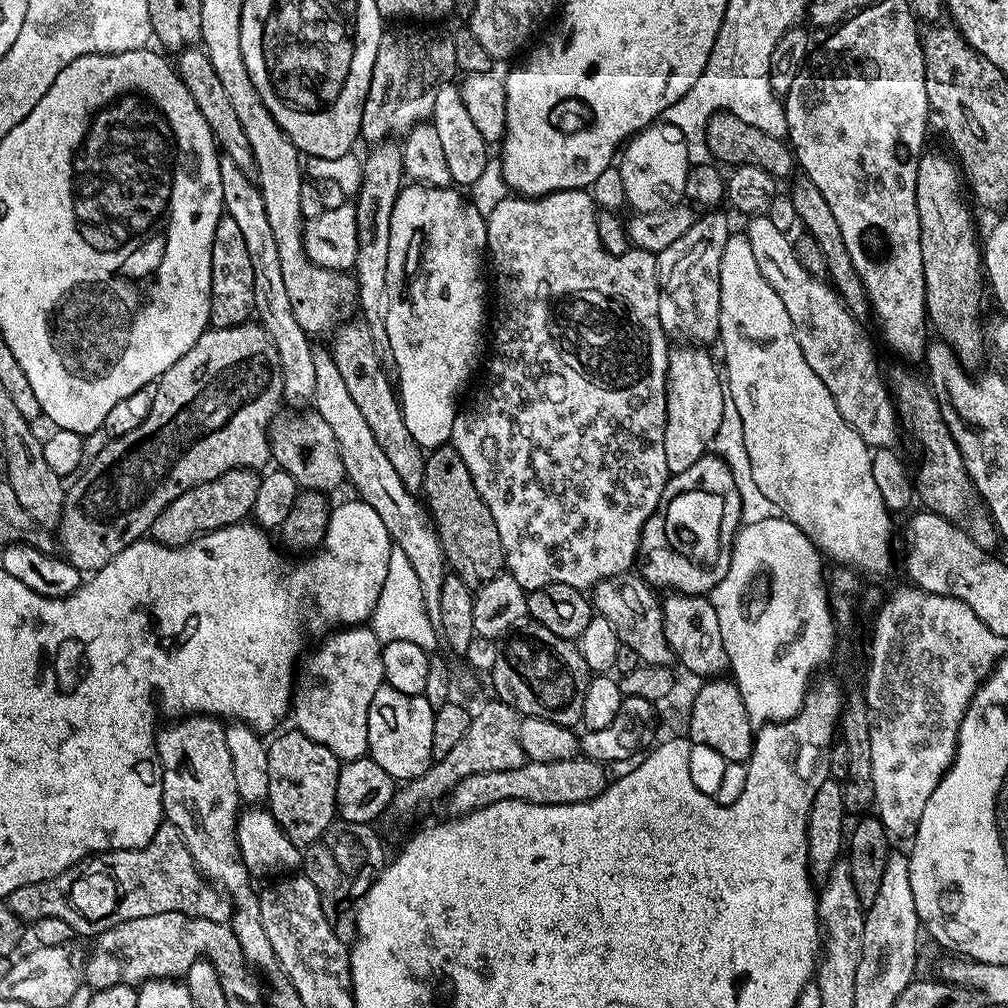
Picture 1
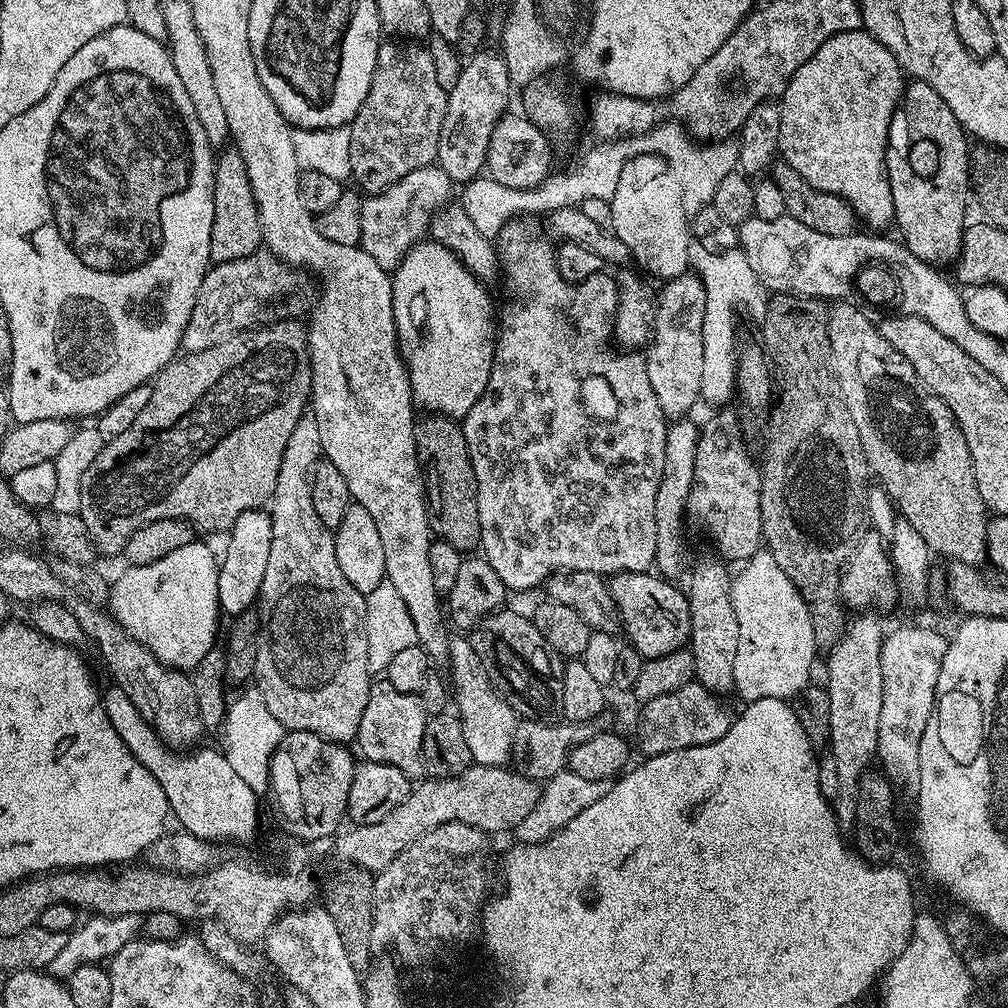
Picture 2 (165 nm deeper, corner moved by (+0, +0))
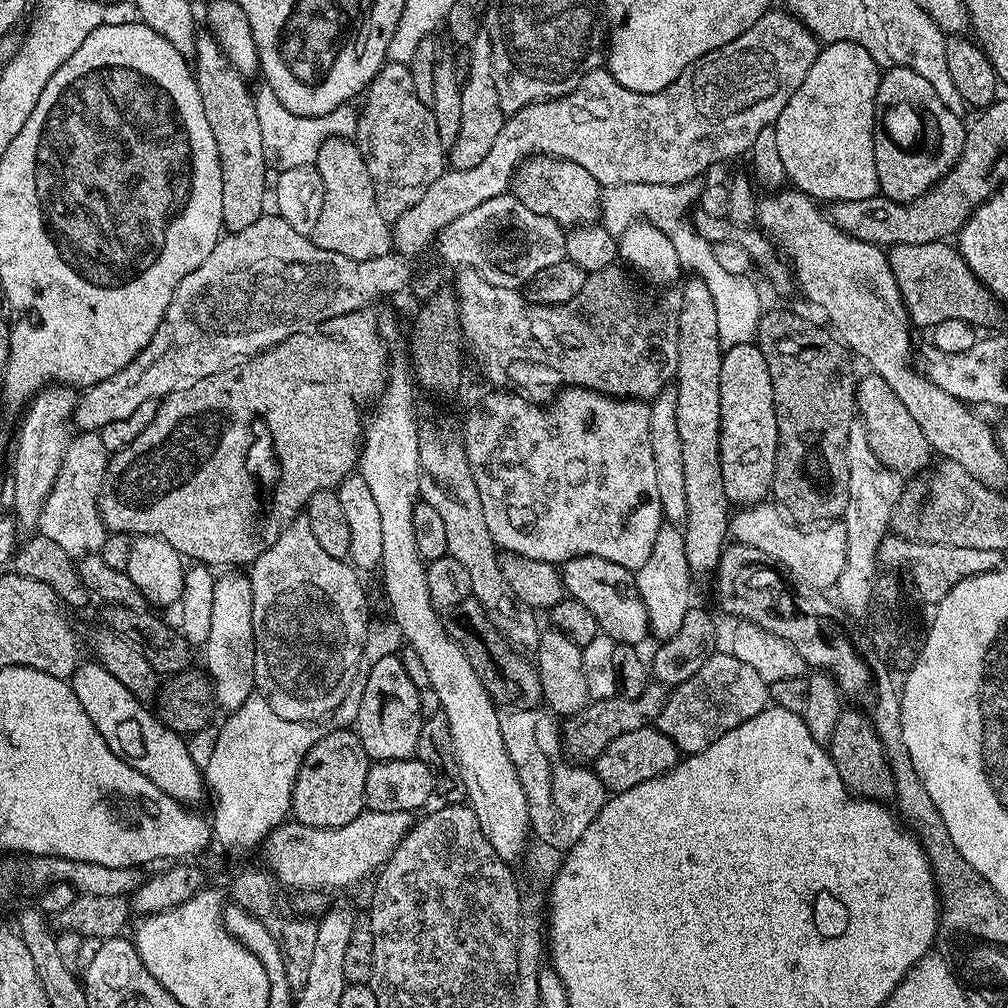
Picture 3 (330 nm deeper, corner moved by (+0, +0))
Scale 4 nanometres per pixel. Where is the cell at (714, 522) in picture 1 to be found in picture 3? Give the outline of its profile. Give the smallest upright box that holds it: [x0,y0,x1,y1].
[720,343,778,506]

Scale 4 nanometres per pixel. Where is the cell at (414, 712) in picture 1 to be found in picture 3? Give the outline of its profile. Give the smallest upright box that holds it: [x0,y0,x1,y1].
[354,655,422,761]

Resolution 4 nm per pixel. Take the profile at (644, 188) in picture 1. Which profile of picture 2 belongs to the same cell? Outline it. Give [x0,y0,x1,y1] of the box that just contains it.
[609,153,692,280]

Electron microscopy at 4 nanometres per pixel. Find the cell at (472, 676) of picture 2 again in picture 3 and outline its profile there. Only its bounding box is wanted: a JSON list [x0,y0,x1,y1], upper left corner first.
[500,707,606,850]

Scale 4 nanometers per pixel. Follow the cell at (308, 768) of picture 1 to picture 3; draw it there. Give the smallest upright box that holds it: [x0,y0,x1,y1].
[291,728,369,828]

